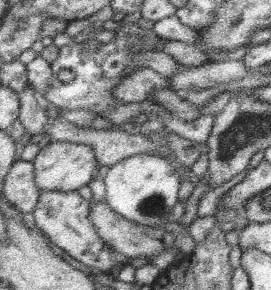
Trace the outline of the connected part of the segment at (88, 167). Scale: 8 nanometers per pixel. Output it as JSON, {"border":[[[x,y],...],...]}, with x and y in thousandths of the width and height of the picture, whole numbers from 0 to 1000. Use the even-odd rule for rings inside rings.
{"border":[[[166,490],[159,514],[118,559],[129,572],[133,634],[166,659],[284,662],[343,624],[358,548],[336,500],[288,490]]]}

